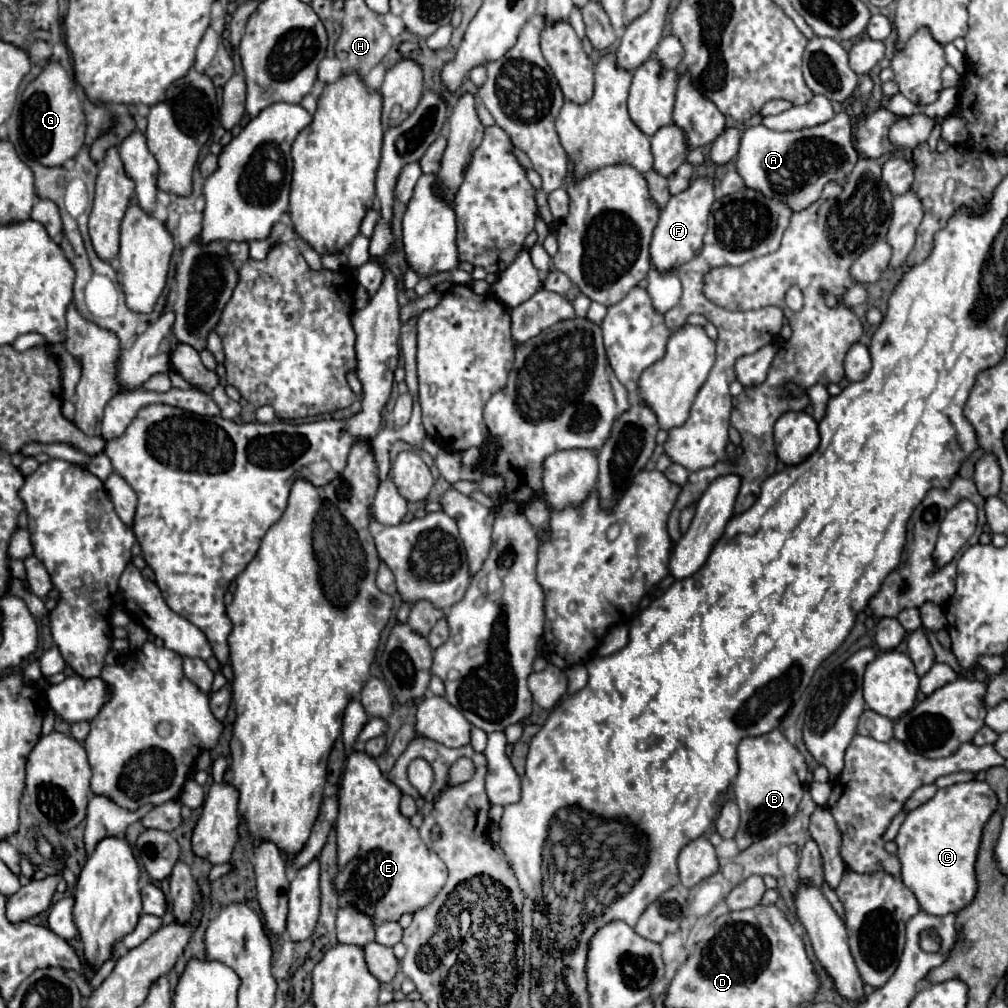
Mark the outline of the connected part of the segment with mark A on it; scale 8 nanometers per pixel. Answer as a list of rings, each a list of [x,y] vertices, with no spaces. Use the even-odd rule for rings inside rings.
[[[838,112],[826,124],[798,132],[774,132],[762,124],[746,128],[736,158],[736,170],[748,188],[758,188],[766,196],[778,196],[798,212],[818,200],[826,182],[834,180],[844,184],[856,162],[858,152],[852,142],[852,120],[848,114]]]

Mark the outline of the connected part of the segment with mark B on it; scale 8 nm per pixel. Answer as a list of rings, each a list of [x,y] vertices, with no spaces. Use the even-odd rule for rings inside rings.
[[[774,728],[762,736],[748,736],[738,746],[738,776],[734,780],[734,794],[740,808],[740,828],[736,832],[738,848],[744,850],[764,836],[776,832],[790,816],[794,816],[806,788],[806,760],[788,738]]]

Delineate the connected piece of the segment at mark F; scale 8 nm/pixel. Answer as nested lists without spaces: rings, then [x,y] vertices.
[[[708,176],[692,180],[684,192],[670,196],[668,204],[662,208],[658,226],[650,242],[650,258],[652,258],[654,268],[658,270],[674,268],[676,270],[680,264],[684,264],[698,252],[698,248],[702,246],[702,238],[706,234],[706,222],[708,222],[708,214],[710,214],[714,200],[716,200],[714,180]]]

